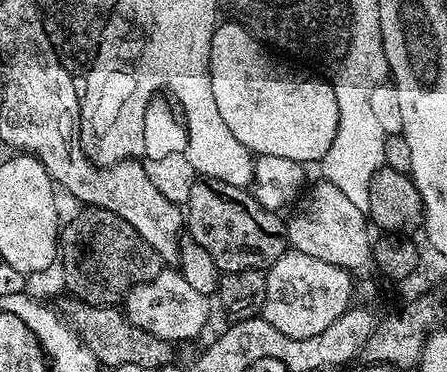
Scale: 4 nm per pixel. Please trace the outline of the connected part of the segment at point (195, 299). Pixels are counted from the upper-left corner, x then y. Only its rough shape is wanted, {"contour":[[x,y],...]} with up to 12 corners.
{"contour":[[179,269],[128,291],[124,314],[173,344],[208,322],[209,295]]}

